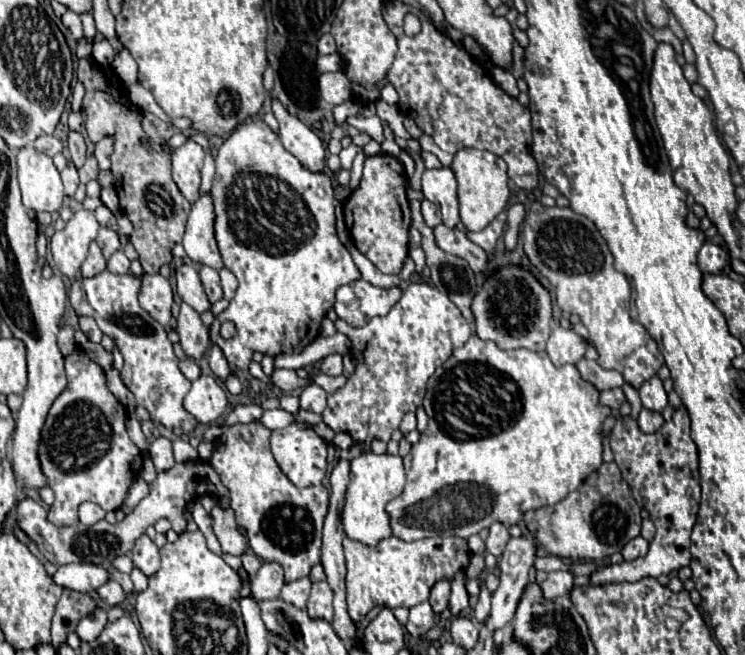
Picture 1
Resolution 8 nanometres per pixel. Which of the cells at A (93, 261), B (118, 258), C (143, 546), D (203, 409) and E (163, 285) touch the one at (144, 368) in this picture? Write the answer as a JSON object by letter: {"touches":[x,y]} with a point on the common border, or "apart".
{"A":{"touches":[91,276]},"B":{"touches":[115,273]},"C":"apart","D":{"touches":[188,411]},"E":{"touches":[144,309]}}

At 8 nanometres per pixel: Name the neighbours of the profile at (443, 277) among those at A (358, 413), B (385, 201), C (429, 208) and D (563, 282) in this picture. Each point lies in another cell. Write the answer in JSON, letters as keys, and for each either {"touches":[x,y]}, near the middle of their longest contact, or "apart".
{"A":{"touches":[450,301]},"B":{"touches":[410,211]},"C":{"touches":[425,221]},"D":"apart"}

